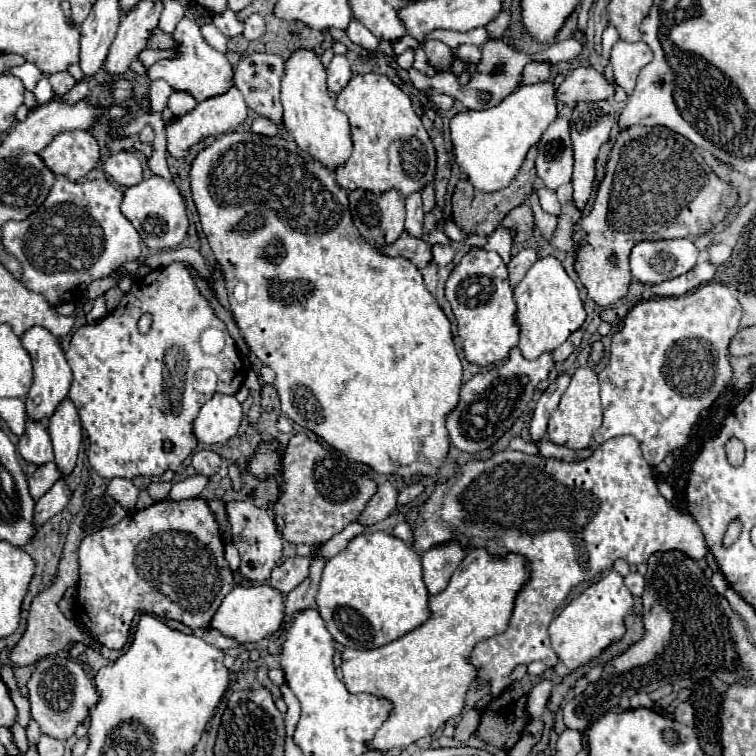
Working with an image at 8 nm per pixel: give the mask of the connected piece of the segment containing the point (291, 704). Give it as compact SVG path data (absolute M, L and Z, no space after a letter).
M282 684L282 686L280 686L280 692L282 692L282 696L284 696L284 700L286 700L286 706L288 706L288 710L286 710L286 714L284 714L286 736L292 736L292 732L294 732L294 728L296 728L296 722L298 722L298 718L300 718L298 698L294 698L292 690L290 690L286 684Z

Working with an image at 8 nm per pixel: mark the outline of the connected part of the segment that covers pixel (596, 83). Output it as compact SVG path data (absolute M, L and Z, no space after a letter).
M594 68L572 70L570 76L566 74L564 82L556 88L556 100L566 104L570 110L574 110L578 102L598 102L612 96L612 84Z

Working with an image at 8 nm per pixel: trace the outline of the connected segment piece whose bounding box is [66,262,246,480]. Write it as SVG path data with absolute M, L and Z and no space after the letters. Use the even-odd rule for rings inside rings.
M174 262L166 268L156 268L150 274L134 280L130 292L122 296L120 304L112 312L108 312L94 324L80 326L72 334L66 358L74 374L68 398L76 404L82 426L90 440L88 462L98 476L108 480L112 478L130 480L134 476L162 476L166 470L178 470L178 466L192 454L192 450L196 448L192 422L206 400L204 394L194 390L194 374L200 368L210 368L216 372L218 376L216 392L224 394L236 394L246 378L246 368L238 356L234 340L226 332L224 322L214 316L214 310L210 308L208 300L198 292L192 274L182 262ZM144 312L152 314L152 330L148 334L140 334L136 328L136 322ZM210 326L216 326L226 334L226 346L216 356L208 356L200 350L200 334ZM168 384L182 386L178 406L172 406L168 400ZM164 442L170 442L172 448L164 450Z

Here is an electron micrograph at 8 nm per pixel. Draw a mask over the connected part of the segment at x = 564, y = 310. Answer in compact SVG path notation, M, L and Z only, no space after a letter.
M546 256L534 262L522 282L518 282L514 288L514 298L518 306L516 324L520 328L518 348L526 360L534 360L544 352L556 350L586 320L576 282L566 274L560 260L554 256Z

